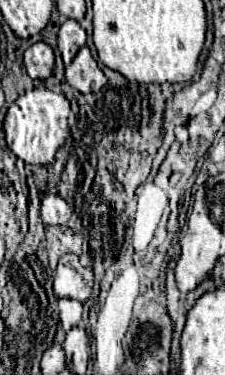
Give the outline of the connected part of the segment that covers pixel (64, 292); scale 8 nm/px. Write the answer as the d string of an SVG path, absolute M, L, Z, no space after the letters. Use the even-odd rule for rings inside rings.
M66 254L60 258L52 286L56 298L72 298L78 302L86 302L92 294L92 286L94 274L90 268L80 266L76 254Z

